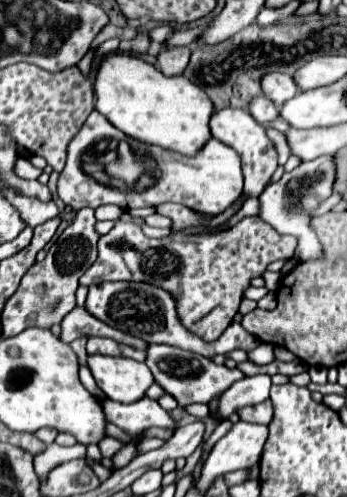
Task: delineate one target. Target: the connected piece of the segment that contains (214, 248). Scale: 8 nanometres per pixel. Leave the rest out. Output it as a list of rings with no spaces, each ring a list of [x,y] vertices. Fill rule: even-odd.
[[[257,216],[243,218],[233,228],[217,234],[199,234],[195,240],[147,238],[139,226],[117,222],[109,234],[99,238],[99,258],[79,278],[79,284],[91,286],[107,280],[157,284],[157,288],[173,294],[181,324],[201,340],[215,342],[237,314],[251,280],[263,274],[271,262],[293,258],[295,248],[297,240],[293,236],[279,234]]]

